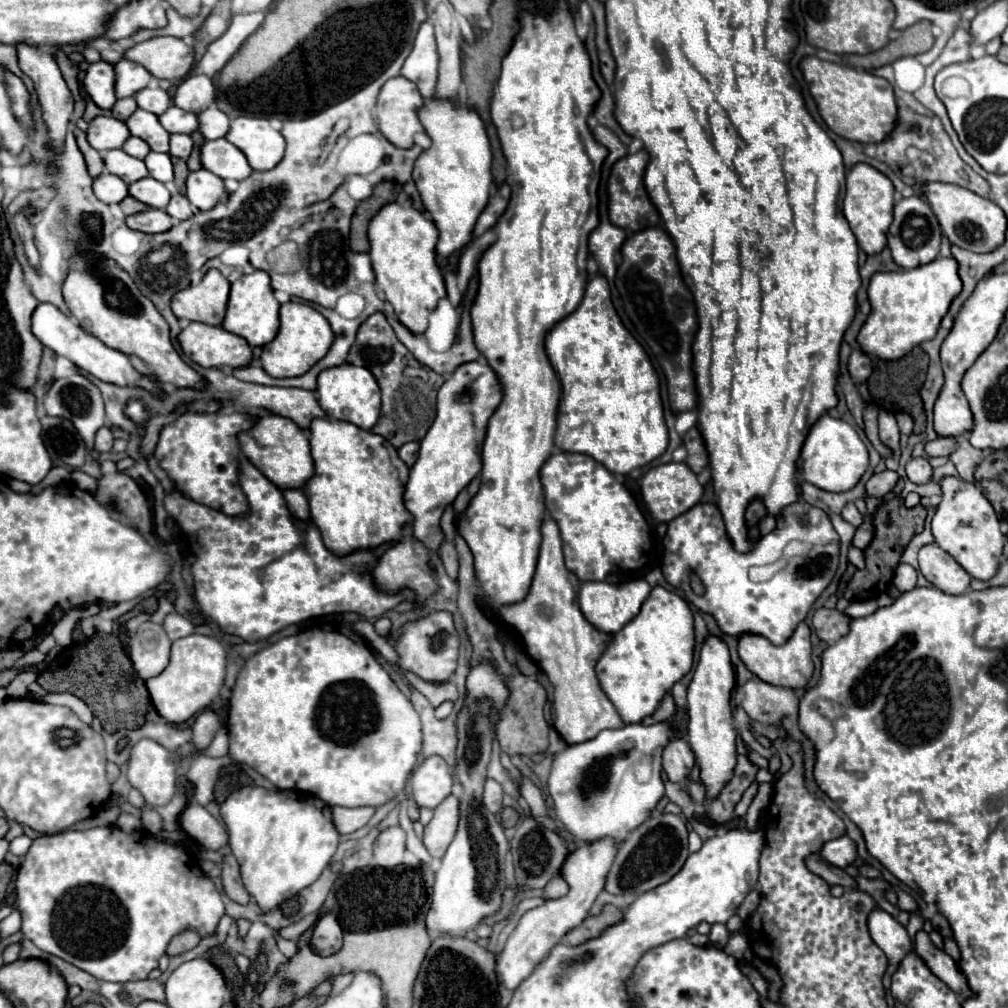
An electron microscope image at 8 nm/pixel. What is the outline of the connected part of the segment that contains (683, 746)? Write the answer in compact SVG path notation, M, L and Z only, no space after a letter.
M672 738L662 752L662 766L664 766L664 772L668 774L670 782L682 782L684 778L688 778L688 774L694 766L692 748L684 740Z

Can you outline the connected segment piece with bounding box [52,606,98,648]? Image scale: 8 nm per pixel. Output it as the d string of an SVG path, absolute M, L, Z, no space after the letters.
M88 606L88 608L70 610L70 612L66 612L66 616L52 628L52 636L56 638L56 642L58 642L62 648L68 648L68 646L72 644L72 632L74 632L76 622L78 622L82 616L94 614L94 610L90 610L90 608L98 608L98 606Z

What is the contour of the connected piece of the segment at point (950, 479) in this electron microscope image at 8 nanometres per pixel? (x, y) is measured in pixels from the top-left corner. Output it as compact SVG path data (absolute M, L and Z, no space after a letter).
M944 476L940 480L940 488L942 500L932 518L932 536L936 544L946 550L972 578L990 580L998 570L1004 546L1004 534L1000 532L1000 522L996 512L992 512L992 504L988 504L974 484L954 476Z

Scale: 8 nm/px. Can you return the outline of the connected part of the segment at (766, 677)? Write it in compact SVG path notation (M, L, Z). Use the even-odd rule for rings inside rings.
M800 622L794 630L794 634L780 646L772 644L768 638L760 636L760 634L740 634L738 638L738 654L742 658L742 662L746 664L746 668L756 674L758 678L762 678L768 684L774 686L788 686L788 688L802 688L806 686L808 678L812 676L812 660L810 660L810 628Z

